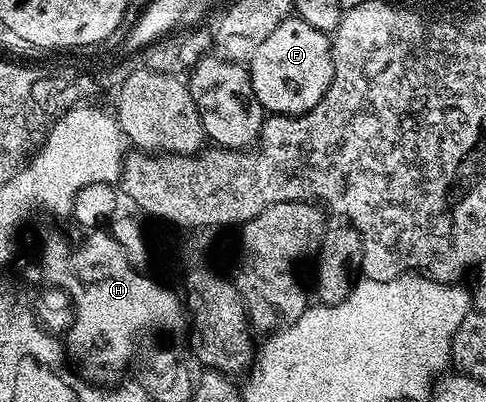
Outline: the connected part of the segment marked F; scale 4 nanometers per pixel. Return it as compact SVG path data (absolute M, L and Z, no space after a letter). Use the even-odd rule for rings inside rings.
M290 16L277 24L277 28L257 44L249 59L253 92L264 111L271 114L309 112L325 96L334 71L331 38L298 16Z

